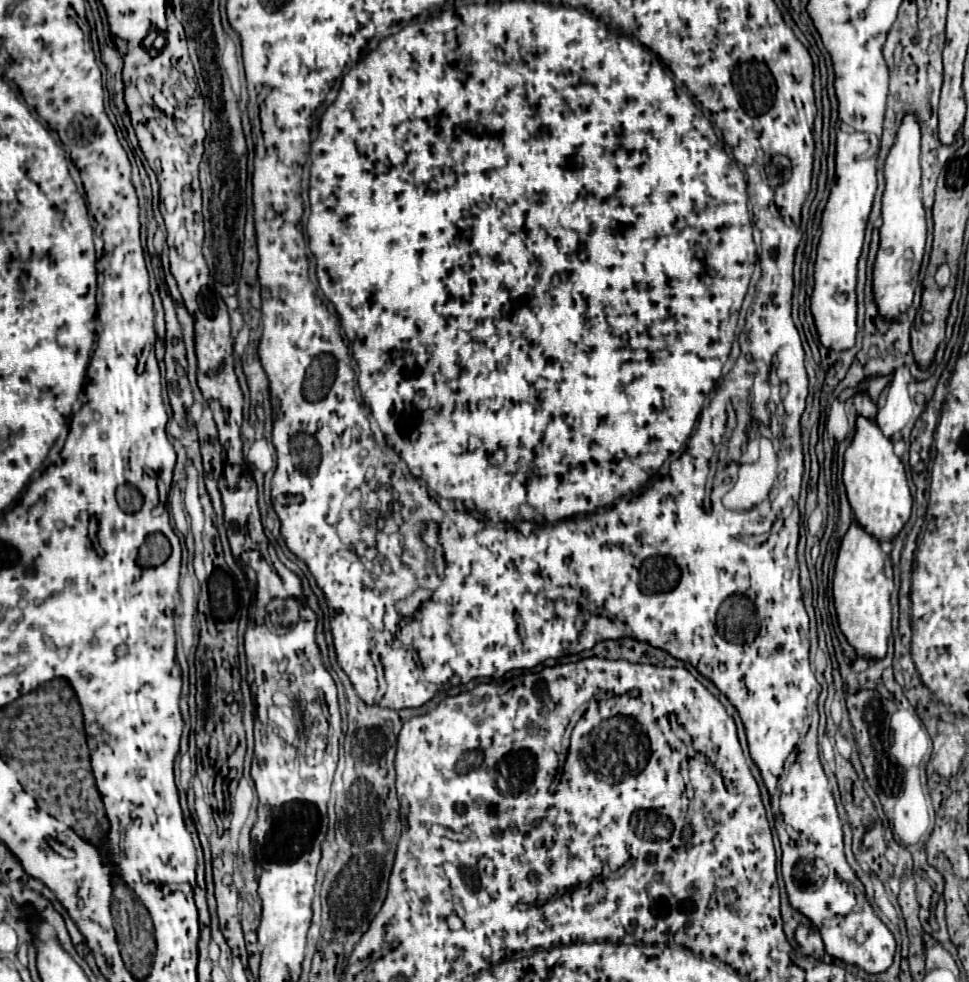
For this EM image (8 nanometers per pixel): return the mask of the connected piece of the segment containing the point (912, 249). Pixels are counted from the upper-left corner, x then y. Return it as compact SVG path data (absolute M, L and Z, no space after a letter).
M906 113L902 119L902 125L896 133L896 141L886 157L884 163L884 177L886 177L886 191L882 197L882 221L884 225L880 227L880 249L876 255L876 263L874 263L874 299L878 301L878 309L882 309L882 313L886 313L886 317L898 317L898 313L904 313L910 305L912 305L912 295L914 295L914 287L918 283L918 271L920 271L920 263L924 257L924 245L926 245L926 213L924 213L924 205L922 205L922 193L920 193L920 185L922 185L922 171L920 171L920 123L918 123L918 115L916 113Z

